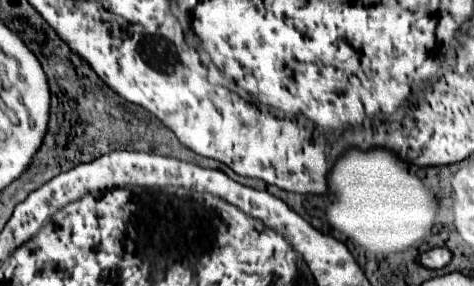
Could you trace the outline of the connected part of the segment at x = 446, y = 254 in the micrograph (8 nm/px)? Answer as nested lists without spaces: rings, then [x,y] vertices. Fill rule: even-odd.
[[[433,248],[425,254],[421,254],[421,264],[427,268],[443,268],[445,264],[451,262],[451,250],[447,248]]]

